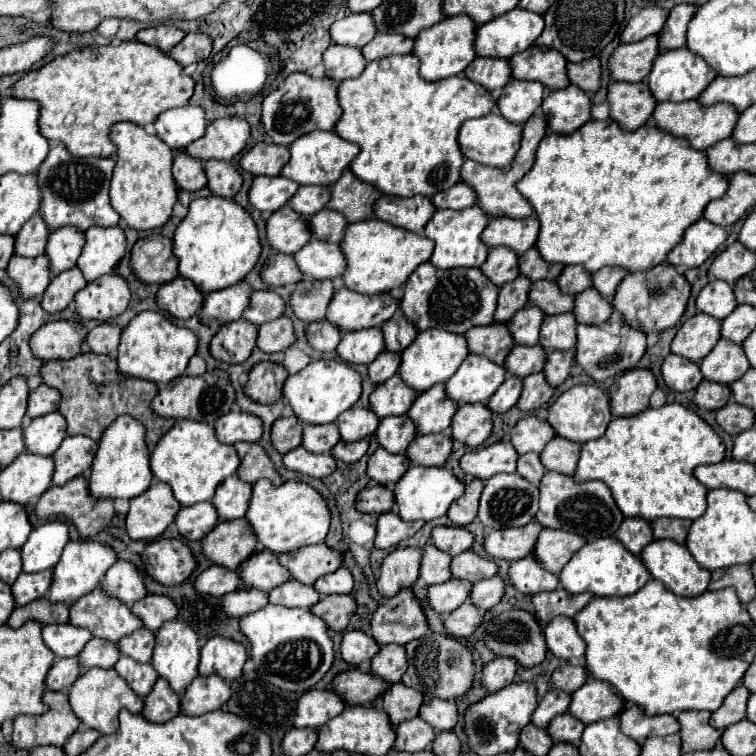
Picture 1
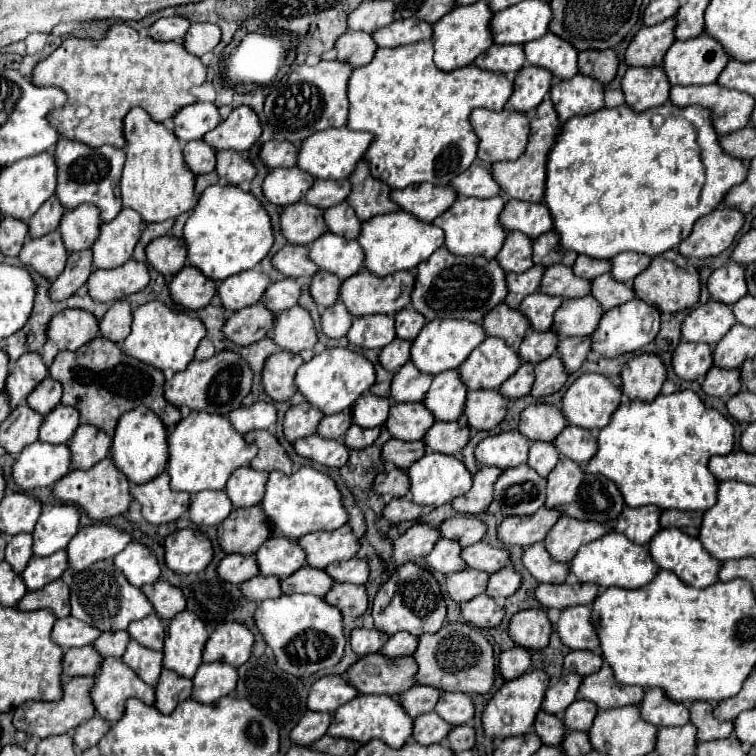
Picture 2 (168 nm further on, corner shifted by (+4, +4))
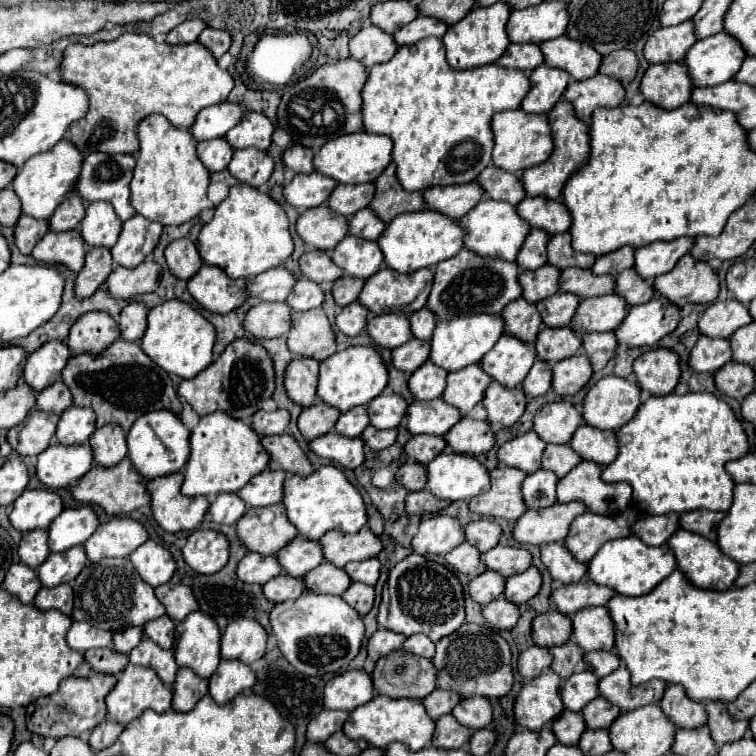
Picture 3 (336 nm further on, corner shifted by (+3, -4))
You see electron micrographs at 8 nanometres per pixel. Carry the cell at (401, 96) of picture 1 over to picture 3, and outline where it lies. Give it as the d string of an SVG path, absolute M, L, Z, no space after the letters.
M426 37L416 45L400 47L388 63L374 65L368 71L368 81L362 89L364 131L382 133L394 141L392 161L396 163L396 179L406 191L422 191L434 185L466 185L492 161L494 141L490 133L490 117L500 111L518 109L528 89L528 75L518 69L488 65L450 71L444 59L442 39Z

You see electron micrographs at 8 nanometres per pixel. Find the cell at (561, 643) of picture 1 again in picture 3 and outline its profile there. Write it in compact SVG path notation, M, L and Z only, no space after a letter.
M584 607L572 617L572 639L582 651L612 651L614 623L606 607Z

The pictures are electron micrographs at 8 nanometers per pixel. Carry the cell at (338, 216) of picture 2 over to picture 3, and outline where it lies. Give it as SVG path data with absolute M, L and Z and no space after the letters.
M362 209L348 219L348 235L354 235L366 241L376 241L384 231L384 227L386 225L378 221L378 217L374 217L370 209Z

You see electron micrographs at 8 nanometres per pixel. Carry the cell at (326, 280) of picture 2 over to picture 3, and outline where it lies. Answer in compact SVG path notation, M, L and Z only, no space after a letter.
M340 277L334 281L332 285L332 297L336 301L338 307L346 307L350 305L352 301L356 301L358 297L358 289L362 289L364 281L358 281L356 277Z

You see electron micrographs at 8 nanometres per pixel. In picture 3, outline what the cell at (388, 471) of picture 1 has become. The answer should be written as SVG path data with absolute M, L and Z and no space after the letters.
M418 435L412 437L406 445L404 445L404 453L408 459L420 463L420 465L428 465L438 453L442 453L446 447L444 437L434 437L434 435Z

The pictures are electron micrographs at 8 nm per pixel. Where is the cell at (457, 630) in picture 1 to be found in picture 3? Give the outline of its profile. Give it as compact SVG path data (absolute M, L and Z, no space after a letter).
M494 599L490 601L490 605L482 607L482 617L486 621L488 627L496 627L496 629L512 629L520 617L518 605L502 599Z

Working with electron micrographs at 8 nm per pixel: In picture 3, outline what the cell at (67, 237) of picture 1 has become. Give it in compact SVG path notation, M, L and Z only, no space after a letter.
M96 201L86 207L86 215L78 227L80 227L80 235L86 245L110 249L114 247L114 241L118 239L122 221L118 221L110 205L106 205L104 201L102 203Z

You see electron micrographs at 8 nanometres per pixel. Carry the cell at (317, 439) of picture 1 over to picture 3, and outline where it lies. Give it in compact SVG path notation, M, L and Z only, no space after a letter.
M354 407L340 415L340 419L334 425L334 431L344 437L360 437L360 433L368 427L366 407Z

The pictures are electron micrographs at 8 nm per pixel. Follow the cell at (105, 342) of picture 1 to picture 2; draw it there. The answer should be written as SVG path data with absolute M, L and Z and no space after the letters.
M121 299L115 301L113 307L105 313L105 317L99 323L99 331L109 341L121 343L131 333L131 321L133 321L133 307Z

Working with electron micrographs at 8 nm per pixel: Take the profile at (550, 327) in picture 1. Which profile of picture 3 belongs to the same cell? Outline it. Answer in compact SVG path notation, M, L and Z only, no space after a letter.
M616 293L594 299L582 299L568 327L574 333L606 333L612 331L624 315L626 305L622 305L622 299Z

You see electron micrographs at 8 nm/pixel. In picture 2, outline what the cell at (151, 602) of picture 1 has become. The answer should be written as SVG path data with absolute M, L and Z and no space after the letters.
M155 581L153 585L145 585L141 589L147 595L147 599L153 603L155 613L163 621L169 621L171 617L175 617L185 609L185 597L181 589L169 585L167 581Z

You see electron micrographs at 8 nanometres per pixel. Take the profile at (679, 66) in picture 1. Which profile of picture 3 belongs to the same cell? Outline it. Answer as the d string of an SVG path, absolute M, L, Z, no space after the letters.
M718 33L696 41L686 53L688 77L694 87L712 87L726 83L740 69L746 53L734 37Z

